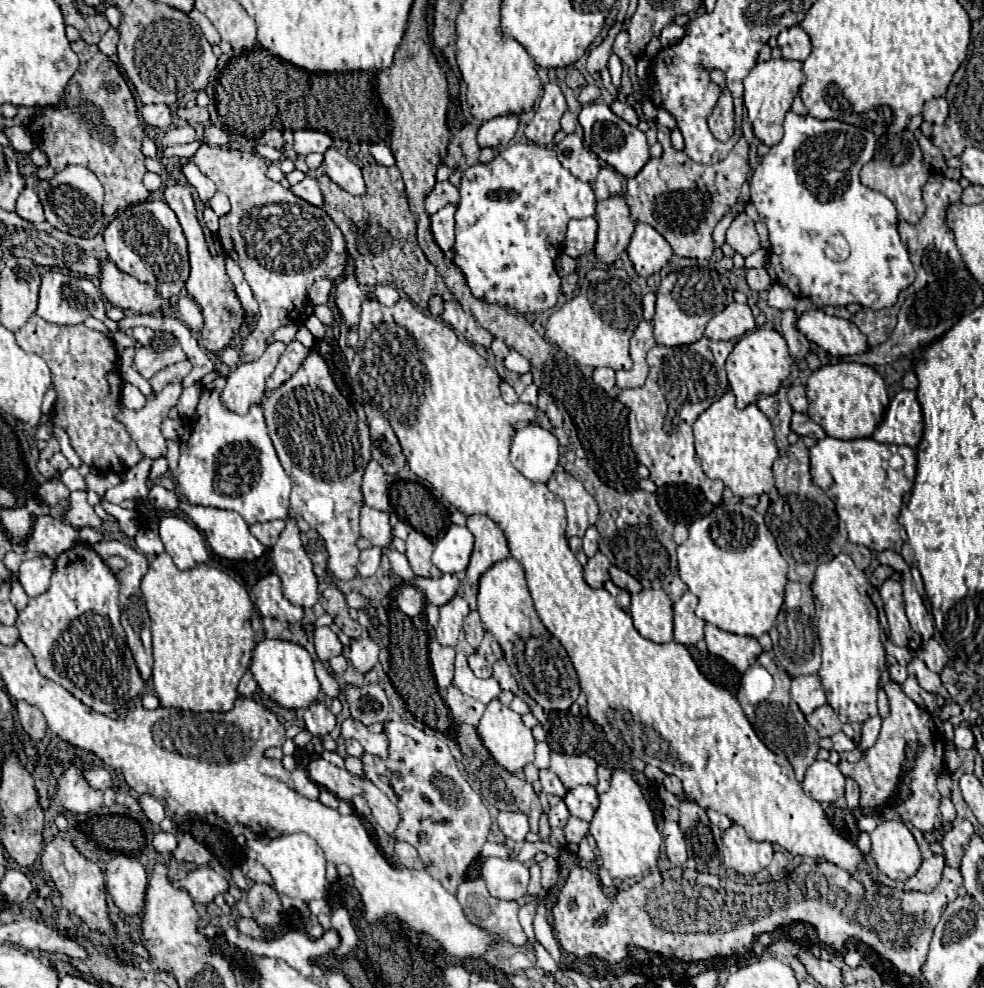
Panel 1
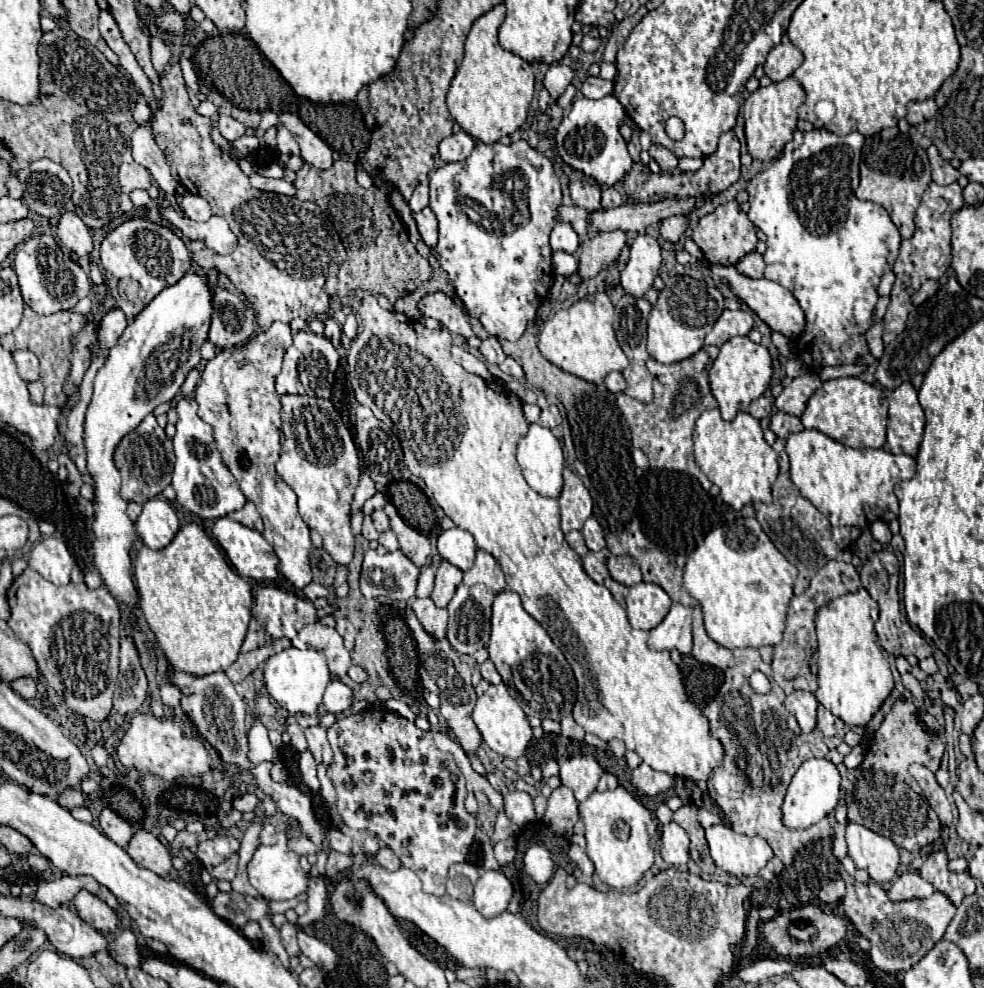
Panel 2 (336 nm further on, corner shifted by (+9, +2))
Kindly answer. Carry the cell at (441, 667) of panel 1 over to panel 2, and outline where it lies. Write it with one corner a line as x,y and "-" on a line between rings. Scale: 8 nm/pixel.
413,598
411,602
413,602
411,608
417,614
423,630
427,630
427,634
431,634
435,640
443,640
447,630
447,610
437,608
431,598
425,598
425,600

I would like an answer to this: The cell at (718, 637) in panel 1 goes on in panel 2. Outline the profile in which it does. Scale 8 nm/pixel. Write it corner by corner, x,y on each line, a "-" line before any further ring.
695,606
693,610
693,656
701,664
709,664
715,668
733,668
735,656
729,648
713,642
703,626
703,614
701,608

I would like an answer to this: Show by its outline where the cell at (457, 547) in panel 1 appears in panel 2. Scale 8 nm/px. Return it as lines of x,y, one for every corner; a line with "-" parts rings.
453,526
451,530
445,530
437,540
437,550
443,560
451,562
453,566
461,568
463,572
473,566
475,560
475,540
467,530
461,530

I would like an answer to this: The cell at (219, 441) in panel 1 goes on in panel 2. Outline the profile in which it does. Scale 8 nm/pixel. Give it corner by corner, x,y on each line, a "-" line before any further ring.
183,398
177,402
177,432
173,436
175,446
175,470
173,470
173,488
177,494
177,502
199,518
221,518
235,510
241,510
247,502
233,474
223,466
223,458
219,448
215,446
213,430
197,416
197,402
191,398

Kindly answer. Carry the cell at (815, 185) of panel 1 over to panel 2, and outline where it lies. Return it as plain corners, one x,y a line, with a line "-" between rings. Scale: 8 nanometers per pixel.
811,130
811,132
795,132
793,140
785,144
783,152
779,154
779,158
775,160
775,164
771,164
769,168
761,170
759,174
755,174
749,184
747,184
747,194
749,194
749,204
751,204
751,210
749,210
749,220
765,232
767,236
767,252
763,254
765,258
765,278
767,280
773,280
781,286
785,286
799,302
799,306
805,310
805,318
807,318
807,326
805,326
805,332
803,336
799,338
799,344
795,340
795,346
797,346
797,354
799,358
811,368
811,370
819,370
819,368
825,368
825,366
839,366
839,364
851,364
855,362
857,356
863,356
867,354
867,346
865,346
865,332
871,328
871,314
873,314
873,308
877,304
877,286
879,286
879,280
883,274
891,272
893,264
895,264
895,258
899,254
899,244
901,244
901,236
899,236
899,230
897,226
891,222
887,210
875,202
865,202
865,200
859,200
855,196
855,188
859,186
859,158
861,158
861,146
863,146
865,138
859,134
859,132
851,132
847,136
837,136
829,130

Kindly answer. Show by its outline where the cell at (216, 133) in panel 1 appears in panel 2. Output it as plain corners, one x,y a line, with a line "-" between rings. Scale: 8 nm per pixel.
221,116
219,118
219,132
227,140
237,140
245,134
245,126
241,122
237,122
235,118
231,118
231,116

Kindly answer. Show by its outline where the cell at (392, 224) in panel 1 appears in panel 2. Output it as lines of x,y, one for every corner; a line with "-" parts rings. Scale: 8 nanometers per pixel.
339,159
334,161
329,172
321,172
311,164
303,164
293,182
297,186
299,200
313,200
323,212
327,211
333,220
333,226
347,250
347,260
339,266
337,278
339,284
347,290
365,290
373,296
385,294
391,304
399,298
411,294
421,282
431,280
433,270
429,262
409,242
407,228
393,210
389,196
383,188
371,186
369,190
361,188
355,180
355,162

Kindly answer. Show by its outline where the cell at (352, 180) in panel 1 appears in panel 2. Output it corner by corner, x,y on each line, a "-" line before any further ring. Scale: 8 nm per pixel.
281,114
279,120
281,120
283,126
287,126
291,130
295,140
299,142
301,158
307,164
311,164
311,166
315,166
319,170
329,170
333,166
333,152
331,152
331,148
315,132
311,132
297,116

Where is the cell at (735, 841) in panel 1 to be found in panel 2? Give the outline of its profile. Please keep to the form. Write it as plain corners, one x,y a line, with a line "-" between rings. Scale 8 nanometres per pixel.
725,824
705,829
705,837
715,864
737,878
757,876
773,858
773,850
763,838
737,834

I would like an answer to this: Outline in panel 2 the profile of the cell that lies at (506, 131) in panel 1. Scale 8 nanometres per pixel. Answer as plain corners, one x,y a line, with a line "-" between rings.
457,132
449,138
445,138
439,144
439,154
445,162
459,162
463,158
467,158
471,154
471,150
475,148
475,138
471,138
467,132

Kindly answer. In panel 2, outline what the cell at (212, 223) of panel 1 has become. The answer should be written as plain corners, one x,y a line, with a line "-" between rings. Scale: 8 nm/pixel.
185,192
183,200
181,200
181,210
185,212
185,216
189,216
195,222
205,222
211,218
211,208
209,208
207,200
199,198
197,194

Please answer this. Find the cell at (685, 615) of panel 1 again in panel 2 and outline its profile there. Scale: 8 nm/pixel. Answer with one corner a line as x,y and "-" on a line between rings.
673,604
669,614
663,618
663,622
649,632
649,648
653,650
673,650
677,648
681,654
691,654
693,648
693,636
691,636
691,612
693,608
683,604

